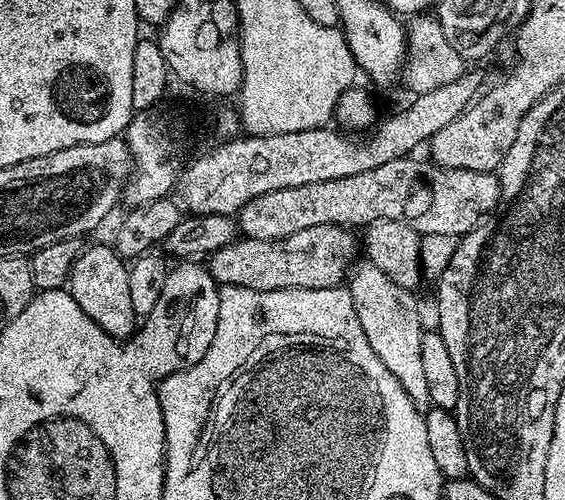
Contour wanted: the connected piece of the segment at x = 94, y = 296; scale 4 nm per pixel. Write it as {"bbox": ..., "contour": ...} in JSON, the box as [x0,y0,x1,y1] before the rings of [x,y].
{"bbox":[67,243,139,341],"contour":[[[108,243],[93,244],[82,251],[73,264],[67,281],[67,290],[79,302],[79,307],[91,322],[95,322],[111,338],[123,341],[129,339],[139,327],[139,318],[131,307],[131,293],[127,278],[129,270],[126,261]]]}

